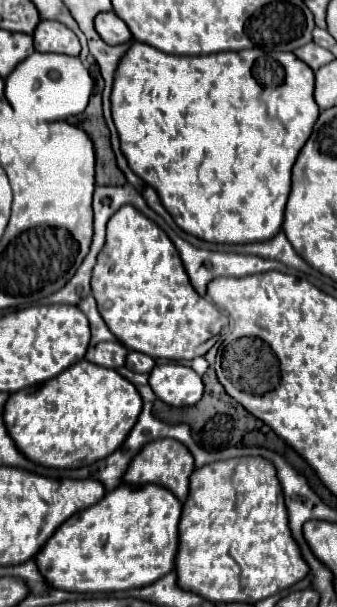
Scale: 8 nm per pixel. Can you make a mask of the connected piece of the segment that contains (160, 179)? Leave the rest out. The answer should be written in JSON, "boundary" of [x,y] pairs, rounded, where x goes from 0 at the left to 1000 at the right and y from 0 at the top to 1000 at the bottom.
{"boundary":[[[395,69],[371,92],[353,99],[341,115],[341,135],[329,152],[329,188],[353,221],[359,250],[383,267],[383,277],[454,306],[490,339],[490,346],[513,356],[519,369],[608,399],[638,402],[739,402],[804,395],[840,369],[840,349],[864,313],[864,277],[881,264],[887,247],[899,244],[929,204],[947,191],[947,175],[929,165],[929,115],[905,112],[881,92],[858,86],[780,86],[780,82],[709,82],[709,86],[644,86],[614,92],[519,92],[460,82],[442,72]]]}

